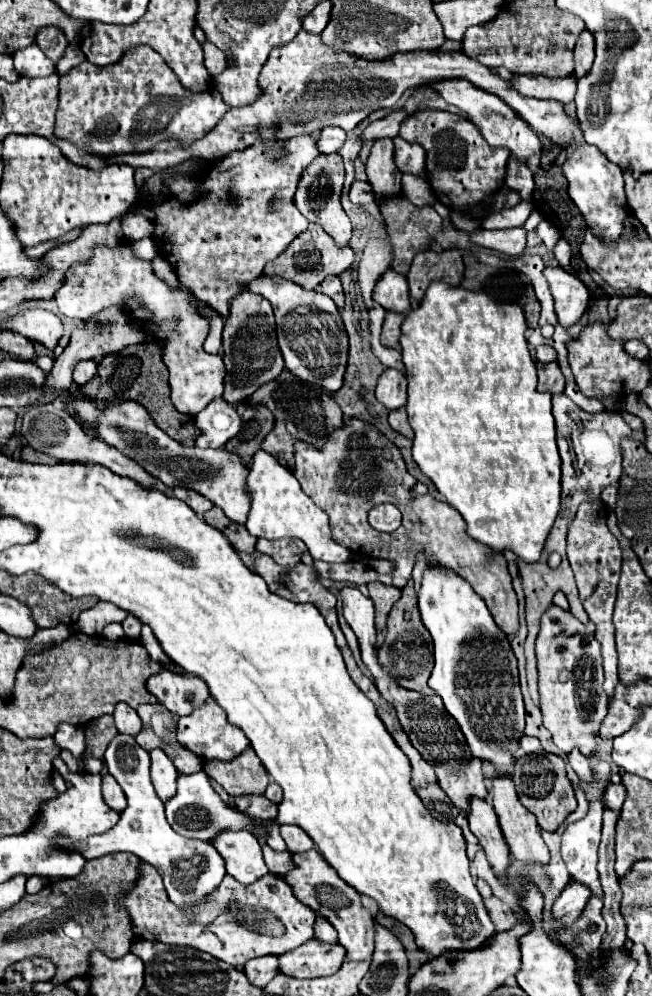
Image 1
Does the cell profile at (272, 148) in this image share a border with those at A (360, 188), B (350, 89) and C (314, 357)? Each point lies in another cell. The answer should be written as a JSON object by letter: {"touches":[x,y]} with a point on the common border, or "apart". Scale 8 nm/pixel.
{"A":"apart","B":{"touches":[268,140]},"C":{"touches":[251,280]}}

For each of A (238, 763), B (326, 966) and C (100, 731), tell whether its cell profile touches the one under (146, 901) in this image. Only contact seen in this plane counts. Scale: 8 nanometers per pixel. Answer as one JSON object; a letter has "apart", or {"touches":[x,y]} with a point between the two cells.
{"A":"apart","B":{"touches":[296,947]},"C":"apart"}

